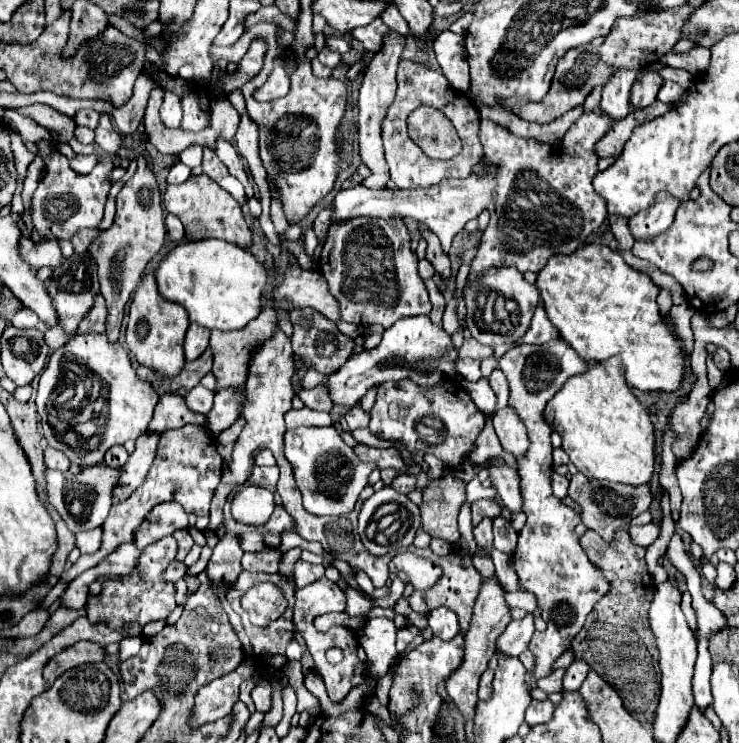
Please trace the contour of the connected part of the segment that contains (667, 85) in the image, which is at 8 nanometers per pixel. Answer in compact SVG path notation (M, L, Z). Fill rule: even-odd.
M664 81L660 91L658 91L658 101L666 103L666 105L682 105L682 99L686 97L686 91L682 87L678 87L676 83L670 83L670 81Z

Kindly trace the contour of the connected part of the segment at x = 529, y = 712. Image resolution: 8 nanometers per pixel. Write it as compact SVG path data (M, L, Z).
M530 701L528 709L526 709L526 715L524 715L524 721L534 727L534 725L540 725L544 721L550 721L550 715L554 711L554 703L552 701Z

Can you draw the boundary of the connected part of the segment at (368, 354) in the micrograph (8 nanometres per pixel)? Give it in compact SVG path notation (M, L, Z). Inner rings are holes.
M428 315L406 317L406 319L396 321L390 329L382 333L382 341L376 349L362 351L350 357L334 375L328 375L326 387L330 391L332 401L342 403L342 405L358 403L370 387L374 387L376 383L384 383L384 381L410 379L418 387L430 389L430 387L436 387L444 379L456 379L460 375L454 365L456 359L458 359L458 351L452 343L452 337L442 327L434 325ZM434 371L440 373L442 377L426 375Z

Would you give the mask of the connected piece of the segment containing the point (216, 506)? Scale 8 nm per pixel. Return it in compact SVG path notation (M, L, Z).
M278 329L274 333L274 339L270 339L270 343L266 343L266 347L262 347L262 351L258 351L258 355L254 355L254 363L250 363L248 381L246 381L246 405L242 411L246 425L236 439L232 459L228 463L224 463L224 467L222 467L222 481L212 499L210 525L206 531L218 533L222 529L222 525L224 525L222 507L226 503L226 497L238 485L248 481L248 477L252 475L252 469L254 469L256 453L260 449L272 449L274 457L278 459L278 465L290 465L284 457L284 433L286 433L284 413L292 409L292 397L294 397L294 389L290 387L292 373L294 373L292 345L290 345L290 339Z

